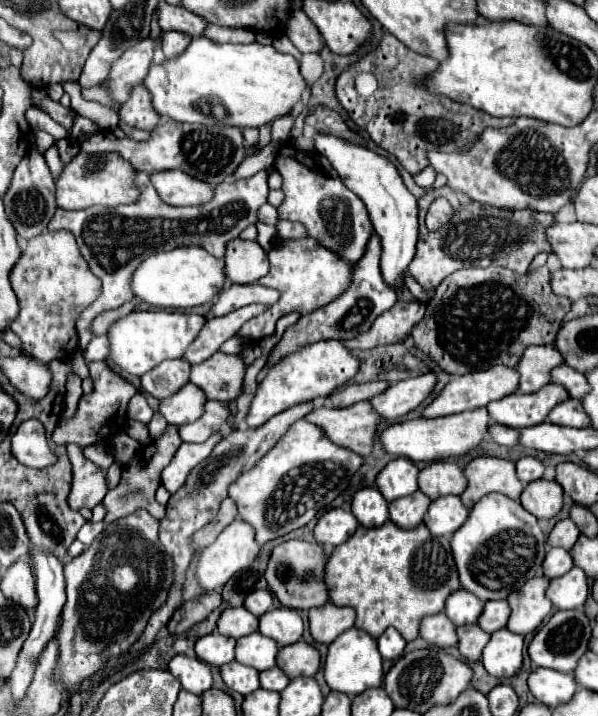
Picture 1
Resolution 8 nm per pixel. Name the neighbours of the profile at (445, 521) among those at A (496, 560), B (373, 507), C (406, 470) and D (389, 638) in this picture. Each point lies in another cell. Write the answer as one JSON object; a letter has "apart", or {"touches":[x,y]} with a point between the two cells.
{"A":{"touches":[462,524]},"B":"apart","C":"apart","D":"apart"}

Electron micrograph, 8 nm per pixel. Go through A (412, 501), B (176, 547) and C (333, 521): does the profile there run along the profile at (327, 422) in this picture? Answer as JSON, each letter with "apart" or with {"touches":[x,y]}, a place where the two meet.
{"A":"apart","B":{"touches":[309,412]},"C":"apart"}

